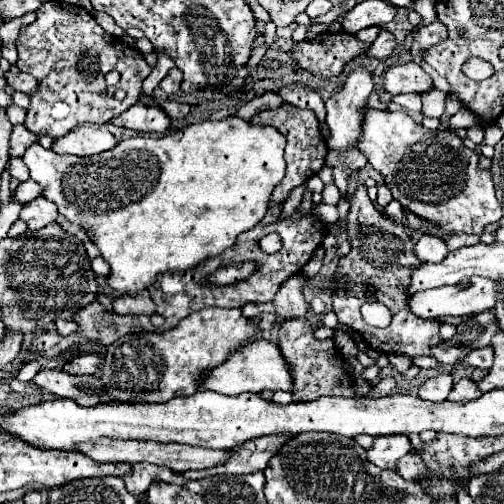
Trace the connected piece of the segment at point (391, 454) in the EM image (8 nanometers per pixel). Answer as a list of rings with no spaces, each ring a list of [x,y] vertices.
[[[379,436],[367,450],[367,458],[379,468],[395,470],[397,460],[409,452],[411,452],[411,442],[407,436]]]

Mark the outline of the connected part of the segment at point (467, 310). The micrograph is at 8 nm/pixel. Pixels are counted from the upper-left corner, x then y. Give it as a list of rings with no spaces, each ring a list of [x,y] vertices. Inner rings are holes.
[[[473,276],[469,286],[441,286],[413,294],[409,310],[419,318],[479,314],[495,306],[495,296],[501,288],[501,282]]]

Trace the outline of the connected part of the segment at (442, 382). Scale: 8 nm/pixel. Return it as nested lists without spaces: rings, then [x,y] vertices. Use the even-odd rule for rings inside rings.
[[[439,374],[435,378],[429,378],[421,388],[419,388],[419,398],[429,400],[429,402],[443,402],[447,394],[453,388],[453,376],[451,374]]]

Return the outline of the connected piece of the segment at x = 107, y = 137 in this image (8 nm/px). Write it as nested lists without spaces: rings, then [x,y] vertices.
[[[77,126],[73,128],[69,134],[57,138],[51,146],[53,152],[57,154],[75,154],[75,156],[93,156],[93,154],[101,154],[105,150],[115,148],[117,140],[115,136],[101,128],[101,126]]]

